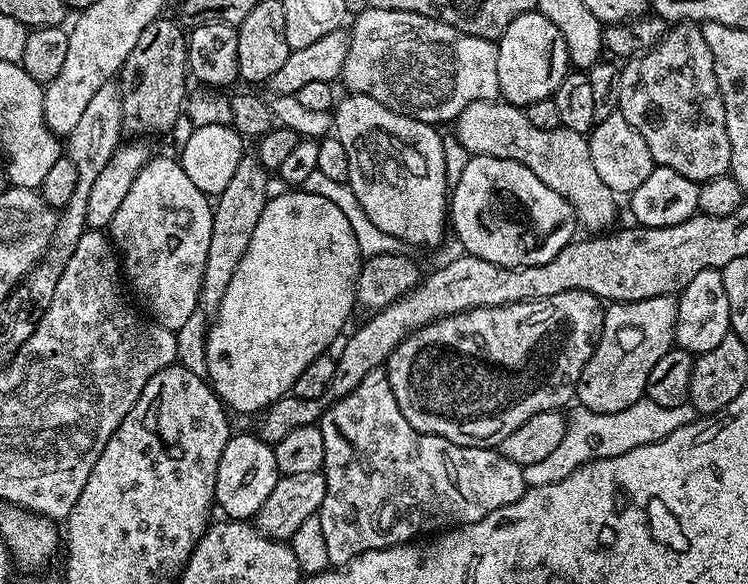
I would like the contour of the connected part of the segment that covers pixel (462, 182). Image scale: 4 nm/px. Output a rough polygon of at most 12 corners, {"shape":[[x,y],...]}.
{"shape":[[472,156],[450,192],[465,253],[550,262],[570,202],[526,166]]}

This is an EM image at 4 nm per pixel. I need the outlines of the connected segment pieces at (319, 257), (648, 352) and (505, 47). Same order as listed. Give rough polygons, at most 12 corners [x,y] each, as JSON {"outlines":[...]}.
{"outlines":[[[322,194],[273,195],[208,324],[225,409],[289,395],[357,307]],[[609,303],[576,387],[614,414],[674,347],[675,303]],[[539,10],[496,44],[500,96],[525,108],[570,71],[558,26]]]}

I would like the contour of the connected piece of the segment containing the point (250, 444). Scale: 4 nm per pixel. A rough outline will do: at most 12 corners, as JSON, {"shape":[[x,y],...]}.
{"shape":[[229,435],[216,499],[225,517],[251,521],[280,481],[276,449]]}

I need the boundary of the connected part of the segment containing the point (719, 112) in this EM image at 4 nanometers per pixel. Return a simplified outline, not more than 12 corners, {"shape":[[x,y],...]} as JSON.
{"shape":[[699,23],[620,68],[618,110],[653,165],[729,175]]}

